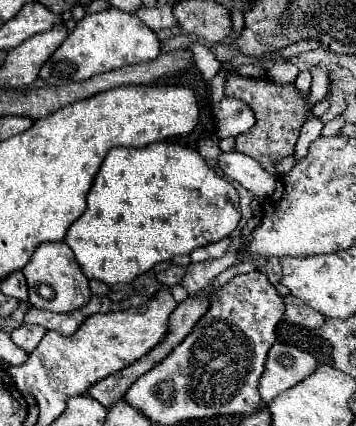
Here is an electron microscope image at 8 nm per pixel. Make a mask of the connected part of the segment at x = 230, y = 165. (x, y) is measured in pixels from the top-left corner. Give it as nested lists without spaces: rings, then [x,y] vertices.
[[[239,151],[221,153],[217,165],[229,179],[239,181],[245,189],[253,191],[257,197],[269,197],[275,189],[277,179],[271,173],[267,173],[255,159],[241,155]]]

